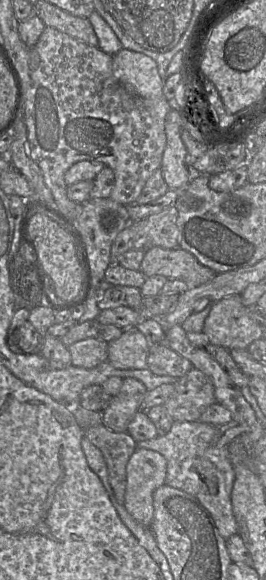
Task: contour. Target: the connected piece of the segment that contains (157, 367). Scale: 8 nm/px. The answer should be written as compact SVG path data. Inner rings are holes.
M150 344L147 365L155 375L171 376L176 379L193 369L189 360L180 356L166 344Z

